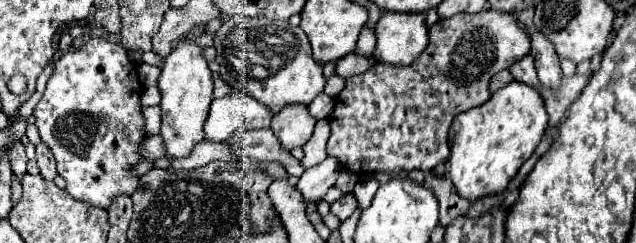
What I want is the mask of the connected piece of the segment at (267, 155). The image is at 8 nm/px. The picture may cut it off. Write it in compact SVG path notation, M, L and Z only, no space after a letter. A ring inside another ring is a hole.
M240 128L232 138L226 140L232 146L236 160L260 160L260 162L280 162L292 176L300 176L304 172L302 164L288 152L280 150L276 136L270 128Z

